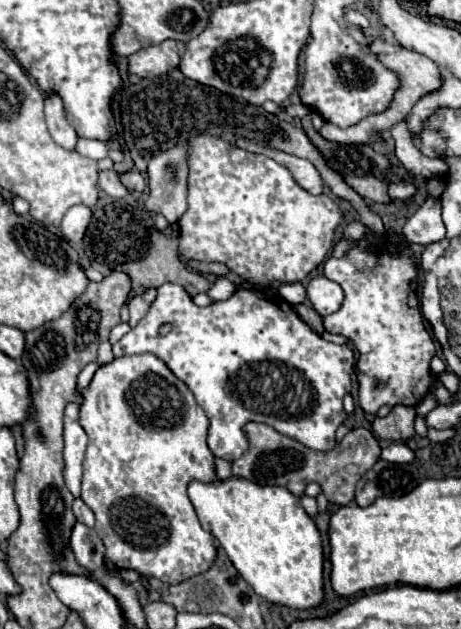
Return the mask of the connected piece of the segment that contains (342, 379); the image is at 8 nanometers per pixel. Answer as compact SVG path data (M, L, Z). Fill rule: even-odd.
M163 284L157 290L157 298L147 316L137 324L137 328L113 344L113 354L117 358L147 352L163 360L167 368L189 386L197 404L205 408L211 422L207 444L217 458L233 462L247 452L249 440L243 432L247 422L267 424L313 450L335 448L335 430L347 418L343 410L343 396L351 390L351 372L355 364L353 350L347 344L337 346L317 336L283 298L239 288L229 300L199 308L183 286ZM163 324L171 324L173 328L167 334L161 334L159 328Z

